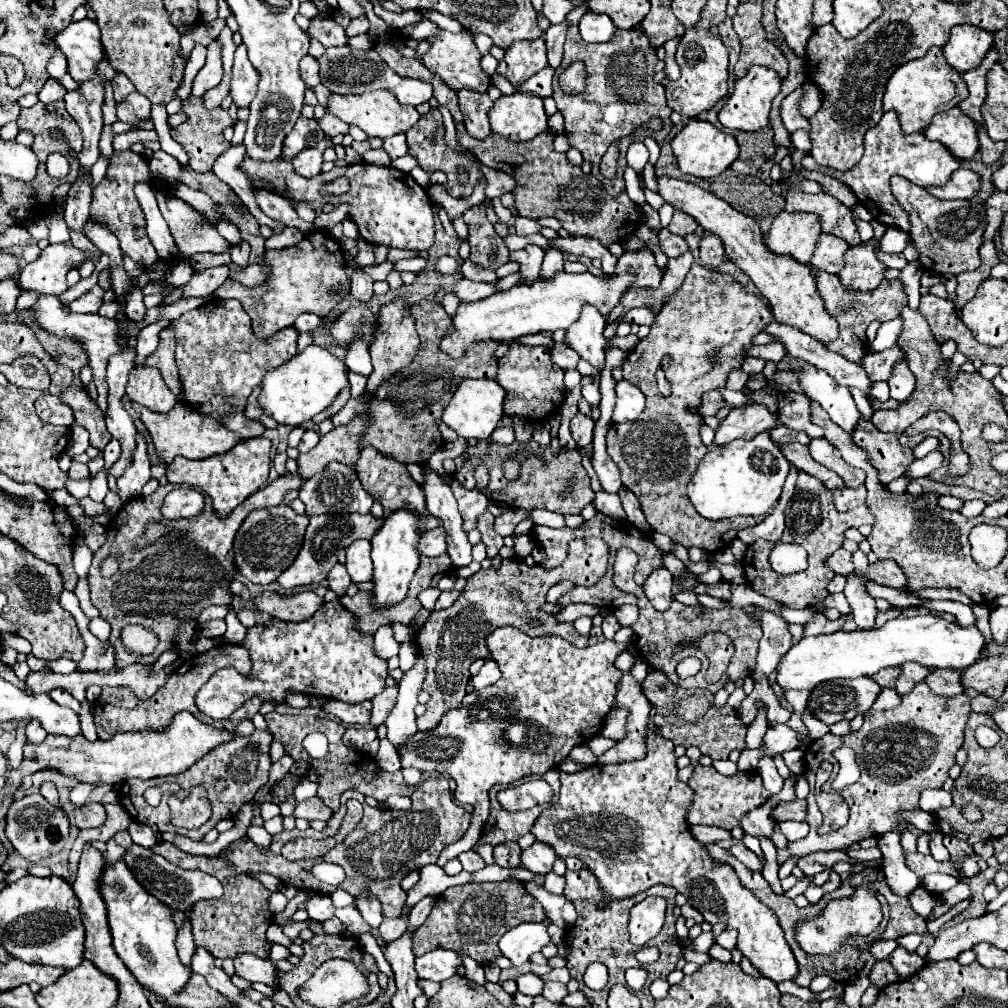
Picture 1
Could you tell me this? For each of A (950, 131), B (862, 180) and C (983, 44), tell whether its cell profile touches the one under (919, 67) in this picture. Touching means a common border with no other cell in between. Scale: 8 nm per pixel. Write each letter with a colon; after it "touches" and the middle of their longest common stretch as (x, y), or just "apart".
A: touches (939, 113)
B: touches (900, 122)
C: touches (948, 61)

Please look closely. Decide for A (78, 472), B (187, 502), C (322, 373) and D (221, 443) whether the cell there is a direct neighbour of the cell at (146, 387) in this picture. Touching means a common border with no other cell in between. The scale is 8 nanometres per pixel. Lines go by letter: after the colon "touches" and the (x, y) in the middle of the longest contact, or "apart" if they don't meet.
A: apart
B: apart
C: apart
D: touches (153, 410)

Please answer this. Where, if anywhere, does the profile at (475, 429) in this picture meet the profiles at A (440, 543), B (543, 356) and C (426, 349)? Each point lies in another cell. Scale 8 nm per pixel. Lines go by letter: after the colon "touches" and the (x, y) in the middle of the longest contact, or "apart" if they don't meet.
A: apart
B: touches (506, 393)
C: touches (458, 386)

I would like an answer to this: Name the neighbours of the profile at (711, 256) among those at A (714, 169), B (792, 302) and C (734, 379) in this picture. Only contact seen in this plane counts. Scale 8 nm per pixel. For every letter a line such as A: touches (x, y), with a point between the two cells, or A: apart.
A: apart
B: touches (721, 240)
C: apart

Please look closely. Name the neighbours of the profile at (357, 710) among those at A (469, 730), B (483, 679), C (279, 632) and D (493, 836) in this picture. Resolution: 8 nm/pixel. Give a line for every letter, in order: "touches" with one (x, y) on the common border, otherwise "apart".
A: apart
B: apart
C: touches (346, 701)
D: apart

